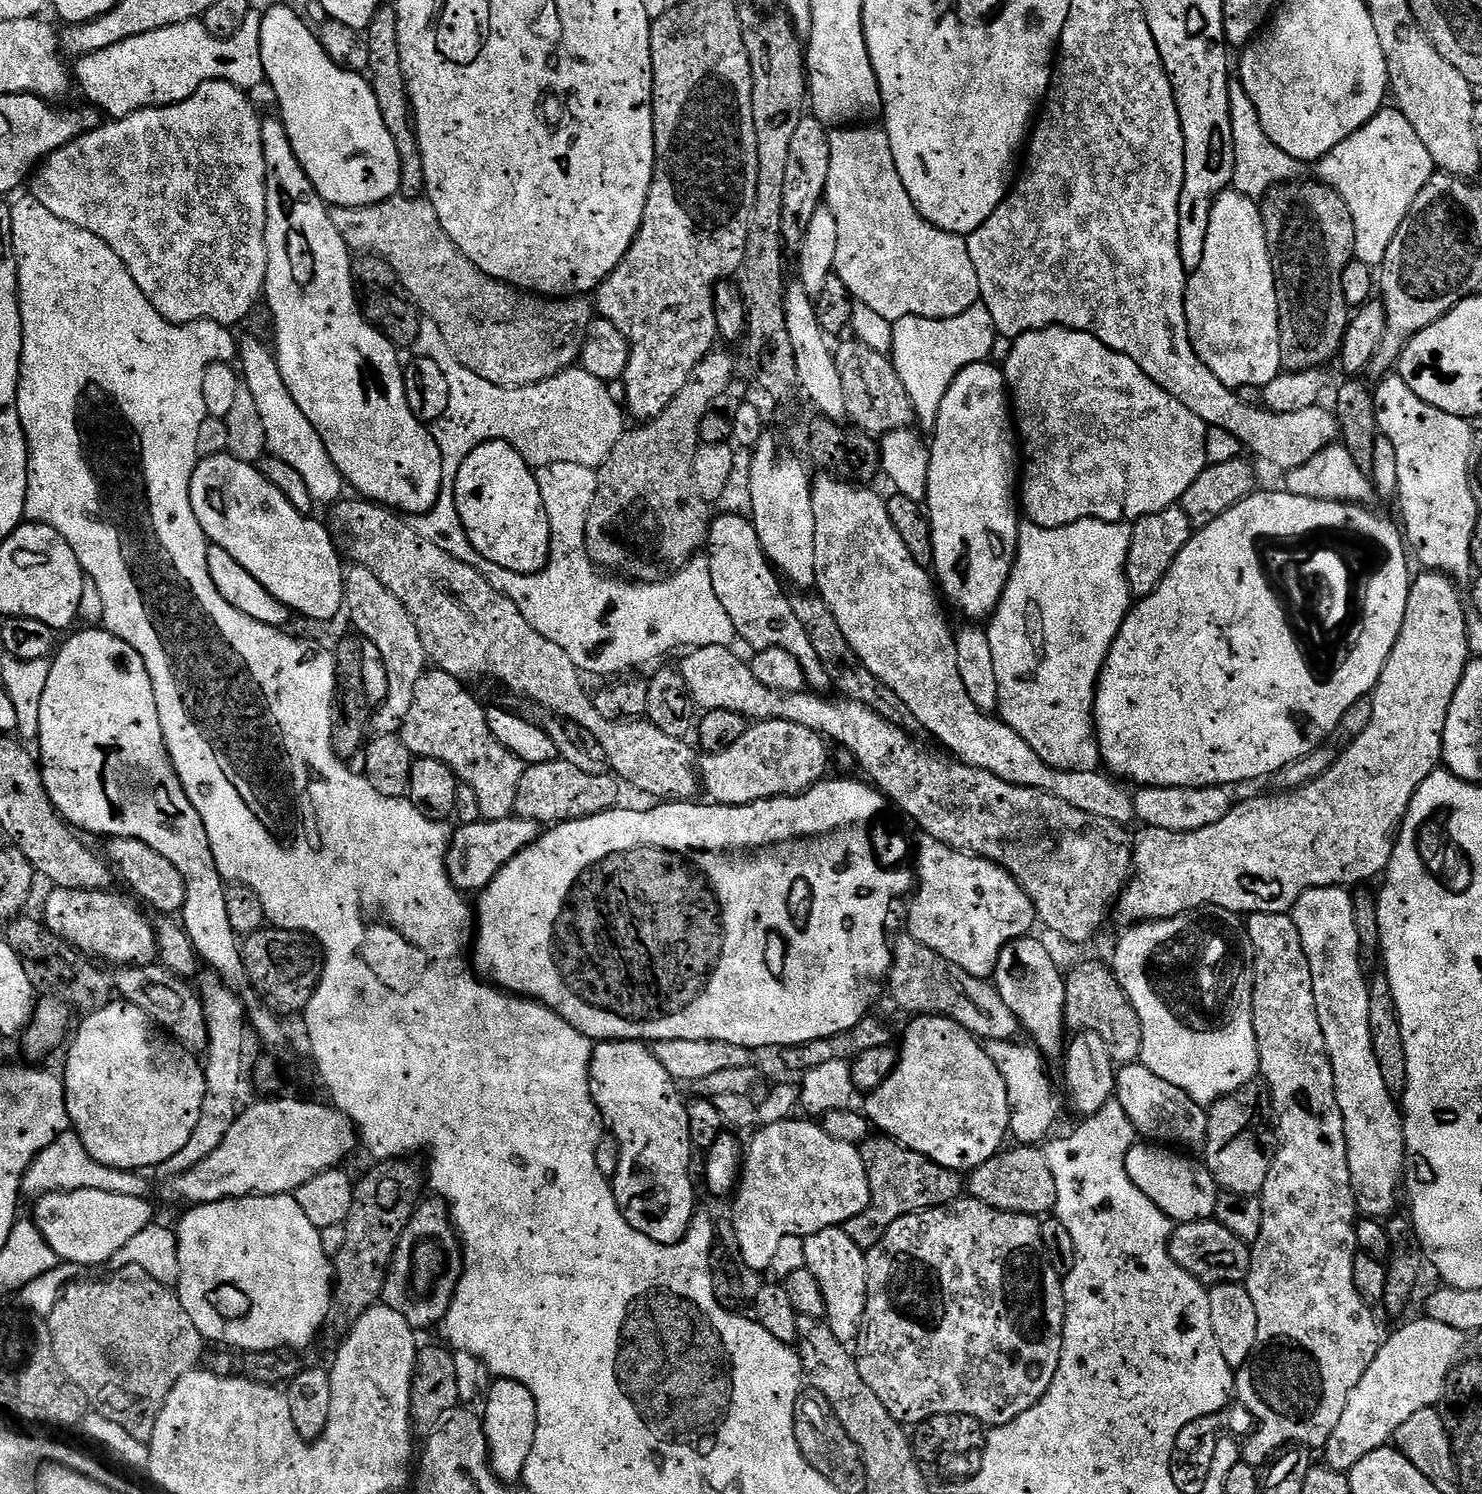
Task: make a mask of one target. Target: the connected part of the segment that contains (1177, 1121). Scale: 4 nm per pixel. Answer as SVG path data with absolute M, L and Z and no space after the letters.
M1139 1062L1125 1064L1116 1073L1116 1095L1115 1100L1120 1103L1122 1110L1126 1110L1126 1118L1136 1128L1137 1137L1151 1142L1156 1146L1171 1146L1176 1150L1188 1150L1184 1148L1203 1149L1208 1142L1208 1114L1205 1105L1194 1102L1186 1090L1178 1090L1178 1086L1173 1086L1166 1082L1166 1078L1158 1078L1154 1070L1150 1070L1146 1065Z

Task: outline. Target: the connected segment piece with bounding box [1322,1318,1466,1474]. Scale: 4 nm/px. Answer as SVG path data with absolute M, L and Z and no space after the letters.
M1427 1318L1412 1320L1409 1324L1404 1324L1392 1337L1385 1339L1380 1345L1378 1354L1374 1362L1362 1374L1362 1382L1354 1386L1350 1398L1346 1402L1346 1410L1342 1410L1342 1419L1338 1426L1334 1426L1334 1434L1330 1434L1327 1444L1322 1449L1327 1467L1336 1472L1345 1474L1352 1471L1366 1454L1374 1450L1385 1447L1395 1437L1396 1431L1402 1426L1402 1422L1423 1408L1436 1408L1440 1403L1444 1393L1444 1383L1448 1381L1448 1376L1461 1359L1460 1351L1464 1348L1465 1333L1454 1330L1450 1326L1442 1326L1442 1322L1434 1322Z

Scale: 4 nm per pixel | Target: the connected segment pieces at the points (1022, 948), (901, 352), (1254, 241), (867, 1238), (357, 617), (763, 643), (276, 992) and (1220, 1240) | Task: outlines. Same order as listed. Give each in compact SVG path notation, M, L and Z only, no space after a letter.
M1027 936L1014 943L1006 945L999 954L998 966L994 977L994 986L999 990L999 996L1012 1013L1019 1018L1021 1027L1032 1037L1035 1047L1047 1057L1059 1057L1064 1050L1066 1042L1065 1016L1065 977L1060 972L1049 950L1034 936Z
M978 302L970 310L958 314L954 318L945 320L931 320L921 316L907 316L901 320L895 321L892 325L892 351L890 359L898 378L902 378L902 386L912 403L912 409L916 415L915 423L920 424L921 433L931 433L938 422L938 410L942 410L942 398L950 390L954 378L964 368L969 368L972 364L978 364L989 359L992 347L998 341L998 333L990 314L984 308L983 303Z
M1225 190L1216 197L1212 203L1210 226L1206 230L1206 250L1202 254L1202 266L1198 266L1198 270L1189 275L1184 305L1190 342L1200 361L1214 370L1223 384L1235 390L1240 386L1259 386L1256 380L1263 380L1268 384L1280 375L1282 369L1276 275L1272 269L1266 230L1257 201L1235 190Z
M873 1135L859 1145L859 1150L866 1166L872 1202L861 1216L855 1216L842 1225L850 1242L854 1242L854 1246L859 1248L867 1250L874 1247L886 1234L888 1227L898 1222L898 1218L952 1204L961 1199L965 1191L966 1184L961 1173L938 1166L922 1154L902 1146L891 1136Z
M352 566L347 569L344 577L344 599L346 601L346 612L352 615L352 624L357 628L364 640L374 642L378 646L378 651L382 654L382 662L386 662L386 675L388 691L386 698L371 713L370 728L378 736L395 736L400 733L402 726L406 722L406 714L410 714L410 706L414 703L414 686L418 686L418 678L426 670L426 657L422 638L418 634L418 626L414 626L414 618L370 574L370 570L359 566Z
M717 515L708 530L706 552L714 594L718 594L718 602L726 606L737 637L745 640L752 650L781 648L794 654L804 671L807 687L817 694L827 693L832 688L830 674L822 670L822 662L818 662L818 654L814 654L814 646L810 646L810 638L802 622L798 622L798 614L794 614L791 599L787 595L784 597L781 581L762 550L751 519L747 515Z
M265 926L259 932L243 937L244 965L251 991L261 996L263 1007L281 1017L303 1013L310 998L320 987L324 957L311 936L285 928Z
M1215 1218L1210 1220L1195 1220L1189 1224L1177 1223L1172 1229L1172 1237L1168 1239L1168 1254L1182 1270L1192 1273L1195 1280L1205 1286L1218 1284L1238 1284L1247 1281L1250 1262L1252 1261L1252 1249L1243 1244L1226 1226L1222 1226Z

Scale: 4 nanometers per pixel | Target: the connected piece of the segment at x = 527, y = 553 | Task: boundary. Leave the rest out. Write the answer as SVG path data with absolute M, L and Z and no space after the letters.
M488 440L485 444L479 444L464 459L458 470L454 482L454 498L456 513L462 518L468 541L472 543L474 550L478 550L478 554L482 554L482 558L523 576L540 572L548 564L551 528L547 510L543 506L533 465L524 460L518 450L501 440Z

